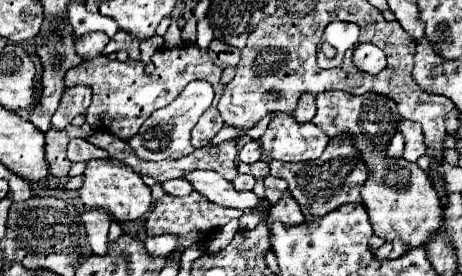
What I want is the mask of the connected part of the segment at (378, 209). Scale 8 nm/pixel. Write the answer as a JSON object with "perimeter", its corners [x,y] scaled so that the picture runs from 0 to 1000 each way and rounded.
{"perimeter":[[[699,333],[686,341],[686,413],[677,449],[690,457],[712,500],[747,486],[764,514],[799,616],[794,659],[781,681],[781,710],[812,848],[829,855],[833,870],[872,862],[885,906],[916,891],[929,855],[955,826],[959,754],[920,616],[872,572],[838,565],[842,507],[855,493],[868,435],[872,428],[859,406],[859,377],[829,341],[794,333],[781,348],[760,348],[751,333]]]}

